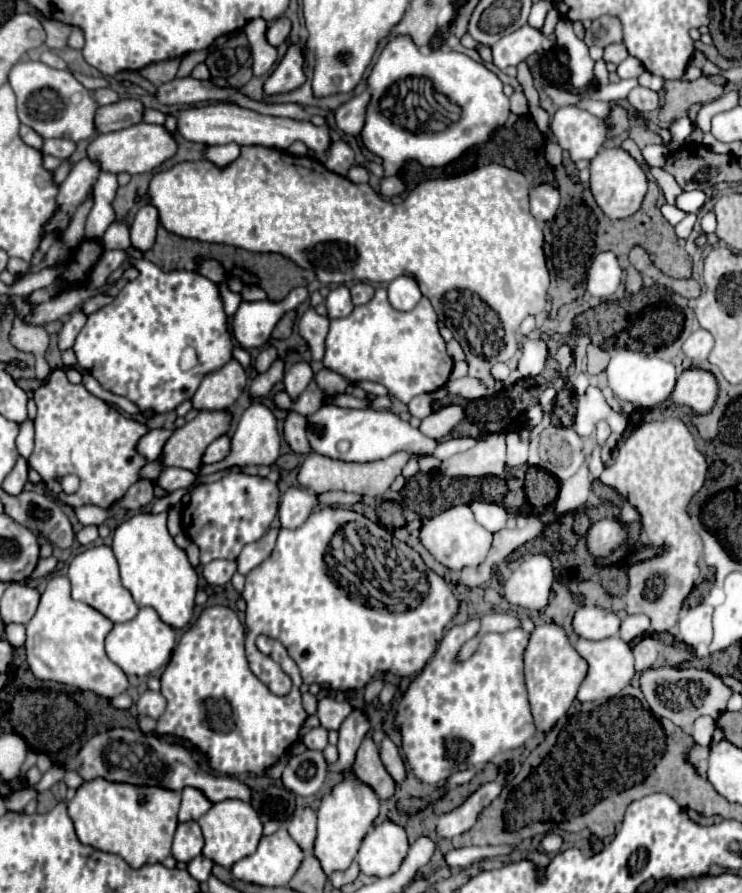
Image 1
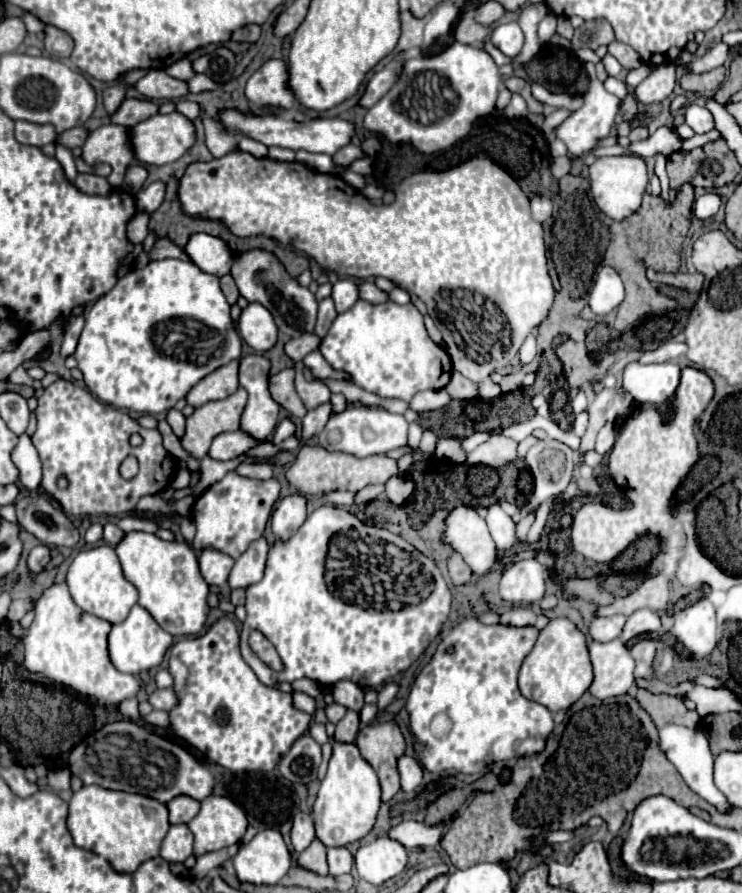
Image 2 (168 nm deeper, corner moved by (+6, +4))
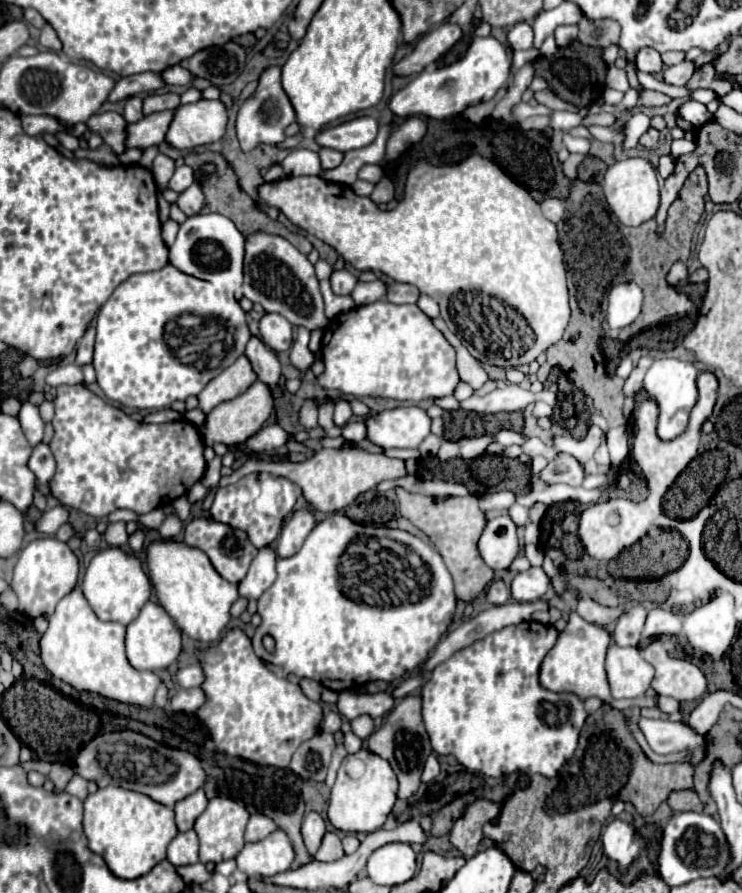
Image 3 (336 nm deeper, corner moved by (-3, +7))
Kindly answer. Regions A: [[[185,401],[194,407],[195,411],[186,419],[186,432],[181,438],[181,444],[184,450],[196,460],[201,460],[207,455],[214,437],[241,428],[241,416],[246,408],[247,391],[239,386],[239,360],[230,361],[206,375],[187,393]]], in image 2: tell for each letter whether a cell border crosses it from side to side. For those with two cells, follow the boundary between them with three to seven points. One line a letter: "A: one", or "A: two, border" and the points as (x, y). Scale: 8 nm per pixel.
A: two, border (239, 386), (224, 398), (208, 400), (195, 408)

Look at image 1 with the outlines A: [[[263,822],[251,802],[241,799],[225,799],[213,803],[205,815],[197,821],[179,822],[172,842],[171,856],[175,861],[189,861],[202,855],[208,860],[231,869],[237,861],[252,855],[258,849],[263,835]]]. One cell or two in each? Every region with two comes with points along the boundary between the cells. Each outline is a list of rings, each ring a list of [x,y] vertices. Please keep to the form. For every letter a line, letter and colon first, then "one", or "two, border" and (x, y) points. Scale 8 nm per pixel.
A: two, border (197, 821), (204, 839), (201, 854)

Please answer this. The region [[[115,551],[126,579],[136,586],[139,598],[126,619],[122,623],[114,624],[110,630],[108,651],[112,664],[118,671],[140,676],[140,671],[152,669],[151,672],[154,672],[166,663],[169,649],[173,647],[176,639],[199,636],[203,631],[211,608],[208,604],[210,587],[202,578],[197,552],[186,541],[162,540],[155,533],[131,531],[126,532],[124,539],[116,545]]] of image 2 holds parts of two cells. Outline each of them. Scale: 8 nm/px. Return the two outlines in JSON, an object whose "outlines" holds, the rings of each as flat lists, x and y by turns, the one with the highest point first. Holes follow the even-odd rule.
{"outlines":[[[126,532,115,548,122,571,139,593,137,605,152,615,156,623,175,639,199,636,210,613,210,587,202,578,198,554,186,541,162,540,155,533]],[[134,604,129,615,122,623,114,624,108,637,108,651,112,664,118,671,129,675,140,676,140,671,156,671,166,663,169,649,176,639,156,623,152,615,141,605]]]}

